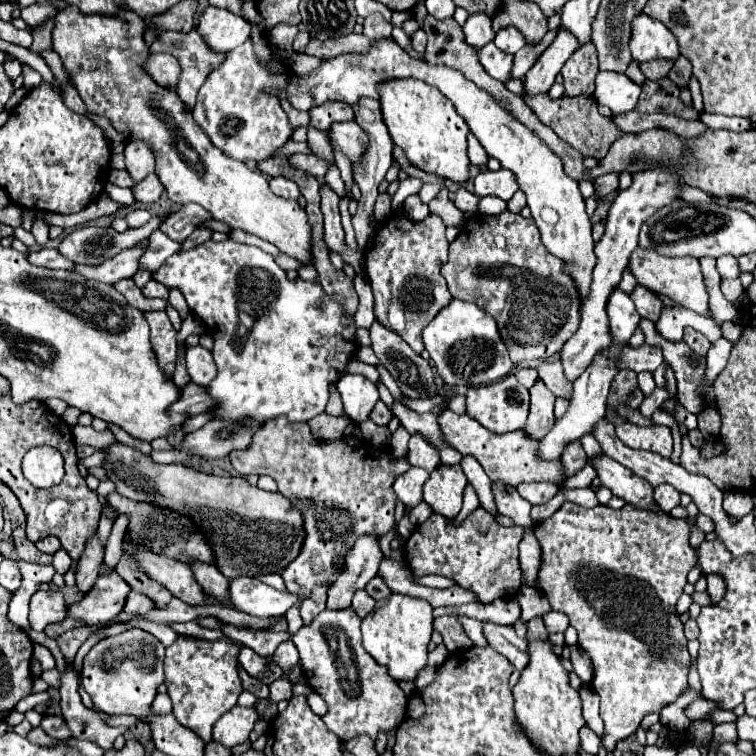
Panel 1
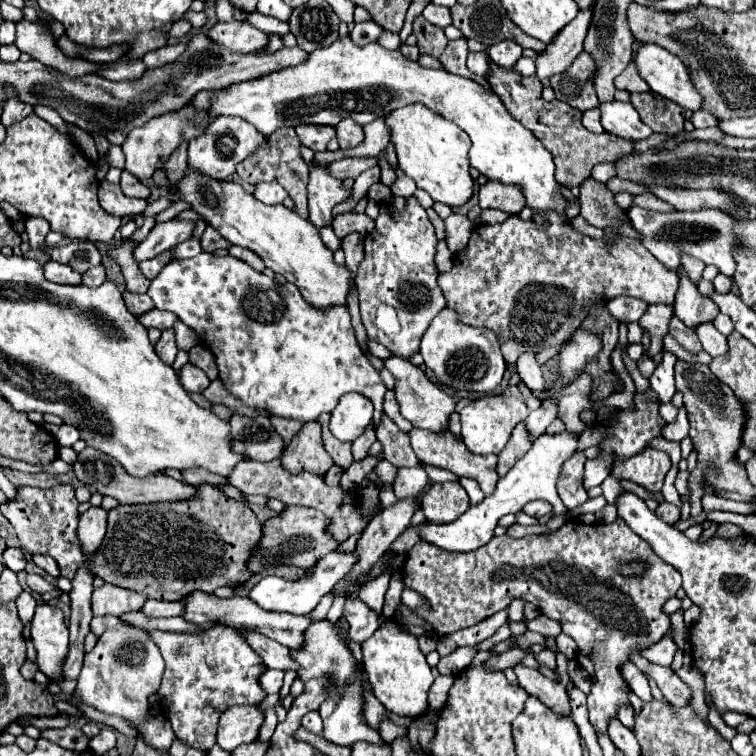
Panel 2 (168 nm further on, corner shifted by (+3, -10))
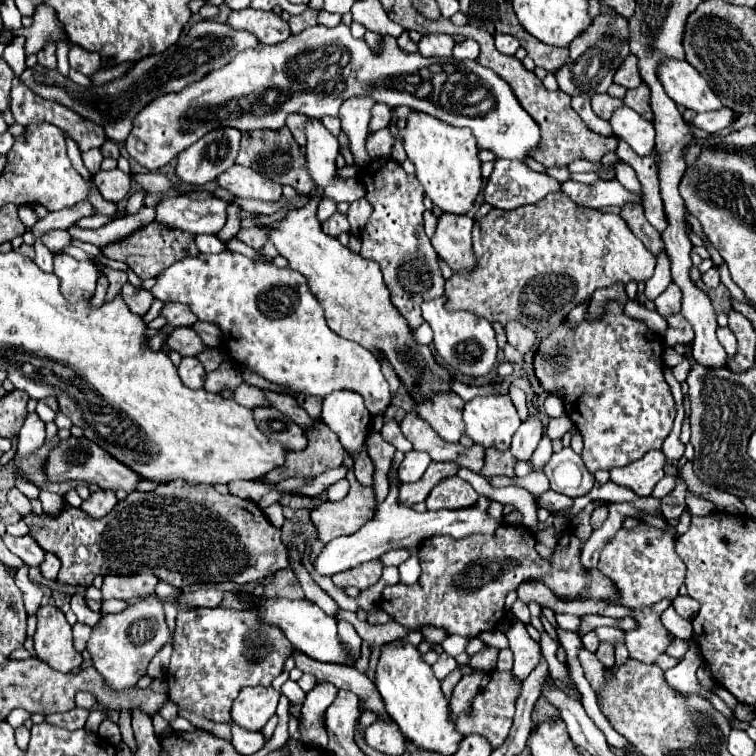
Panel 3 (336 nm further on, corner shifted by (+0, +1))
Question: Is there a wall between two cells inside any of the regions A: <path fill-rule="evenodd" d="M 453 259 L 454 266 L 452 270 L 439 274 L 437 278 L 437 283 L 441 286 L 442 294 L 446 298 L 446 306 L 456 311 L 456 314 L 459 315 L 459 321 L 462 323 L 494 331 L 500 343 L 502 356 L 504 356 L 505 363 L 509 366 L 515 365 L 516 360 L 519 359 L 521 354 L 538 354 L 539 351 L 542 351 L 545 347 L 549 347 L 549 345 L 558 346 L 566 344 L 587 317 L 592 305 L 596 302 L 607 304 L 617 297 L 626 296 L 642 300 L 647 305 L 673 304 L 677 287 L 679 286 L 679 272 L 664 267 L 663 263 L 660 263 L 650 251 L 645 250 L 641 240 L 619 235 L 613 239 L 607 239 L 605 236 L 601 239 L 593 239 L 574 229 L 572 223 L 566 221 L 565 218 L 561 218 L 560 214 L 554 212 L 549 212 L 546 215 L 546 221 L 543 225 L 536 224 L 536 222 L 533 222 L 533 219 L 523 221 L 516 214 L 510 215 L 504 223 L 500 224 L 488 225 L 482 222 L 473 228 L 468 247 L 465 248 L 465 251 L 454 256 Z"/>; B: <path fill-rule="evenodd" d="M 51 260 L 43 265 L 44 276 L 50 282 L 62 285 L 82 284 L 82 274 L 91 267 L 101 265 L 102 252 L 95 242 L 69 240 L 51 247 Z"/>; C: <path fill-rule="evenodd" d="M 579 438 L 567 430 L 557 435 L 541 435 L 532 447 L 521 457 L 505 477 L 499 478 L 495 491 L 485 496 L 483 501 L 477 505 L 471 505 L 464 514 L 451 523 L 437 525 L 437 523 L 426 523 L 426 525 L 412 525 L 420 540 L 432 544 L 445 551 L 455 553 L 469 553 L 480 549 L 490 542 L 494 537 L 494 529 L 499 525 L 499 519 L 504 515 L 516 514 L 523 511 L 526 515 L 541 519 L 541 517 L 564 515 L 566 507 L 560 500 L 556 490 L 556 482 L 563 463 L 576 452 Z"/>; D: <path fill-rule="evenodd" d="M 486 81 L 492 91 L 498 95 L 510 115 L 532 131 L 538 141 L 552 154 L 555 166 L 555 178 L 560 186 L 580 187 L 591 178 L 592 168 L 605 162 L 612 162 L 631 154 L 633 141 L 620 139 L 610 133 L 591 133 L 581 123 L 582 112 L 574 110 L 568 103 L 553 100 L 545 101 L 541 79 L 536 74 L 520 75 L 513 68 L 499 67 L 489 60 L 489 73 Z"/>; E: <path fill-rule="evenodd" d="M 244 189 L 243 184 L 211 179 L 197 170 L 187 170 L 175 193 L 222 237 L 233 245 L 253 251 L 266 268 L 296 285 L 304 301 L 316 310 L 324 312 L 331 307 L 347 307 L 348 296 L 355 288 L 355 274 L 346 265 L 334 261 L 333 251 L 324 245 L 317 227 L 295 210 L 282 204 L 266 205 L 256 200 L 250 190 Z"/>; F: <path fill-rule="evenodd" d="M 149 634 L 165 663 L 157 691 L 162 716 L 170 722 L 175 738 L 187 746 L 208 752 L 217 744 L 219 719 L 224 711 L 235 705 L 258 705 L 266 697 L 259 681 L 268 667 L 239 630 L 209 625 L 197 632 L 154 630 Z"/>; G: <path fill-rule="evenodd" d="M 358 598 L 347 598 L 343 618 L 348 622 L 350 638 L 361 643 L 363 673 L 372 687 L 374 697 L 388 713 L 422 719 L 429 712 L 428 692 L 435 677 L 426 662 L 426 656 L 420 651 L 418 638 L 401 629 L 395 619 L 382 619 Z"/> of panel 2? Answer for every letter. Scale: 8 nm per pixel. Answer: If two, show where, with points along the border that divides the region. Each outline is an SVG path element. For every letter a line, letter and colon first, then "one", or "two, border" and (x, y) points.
A: one
B: two, border (51, 260), (68, 265), (79, 273)
C: two, border (522, 510), (532, 500), (542, 498), (552, 507), (551, 515)
D: one
E: one
F: one
G: two, border (382, 619), (375, 630), (361, 643)

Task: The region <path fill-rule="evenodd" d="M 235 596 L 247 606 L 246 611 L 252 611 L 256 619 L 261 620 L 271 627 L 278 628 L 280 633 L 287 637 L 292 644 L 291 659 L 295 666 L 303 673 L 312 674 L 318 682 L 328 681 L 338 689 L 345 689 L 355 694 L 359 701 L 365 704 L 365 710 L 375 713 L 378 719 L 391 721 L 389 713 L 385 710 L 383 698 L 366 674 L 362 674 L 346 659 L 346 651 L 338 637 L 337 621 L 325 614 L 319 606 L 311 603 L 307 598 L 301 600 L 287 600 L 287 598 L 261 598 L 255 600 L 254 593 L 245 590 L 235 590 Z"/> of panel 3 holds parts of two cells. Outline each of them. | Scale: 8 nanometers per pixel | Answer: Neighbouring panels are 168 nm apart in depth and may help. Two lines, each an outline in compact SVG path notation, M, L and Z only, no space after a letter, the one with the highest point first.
M235 590L234 593L247 606L246 611L252 611L256 615L256 619L270 624L271 627L278 628L278 631L291 642L292 649L303 652L303 654L307 654L307 656L319 660L319 662L350 664L346 659L346 651L342 641L338 637L337 621L325 614L317 604L311 603L307 598L301 600L287 600L287 598L255 600L256 595L252 592Z
M292 649L290 658L301 672L312 674L318 682L328 681L338 689L348 690L365 704L366 711L375 713L378 719L391 721L376 684L369 680L366 674L359 672L354 663L319 662L296 649Z

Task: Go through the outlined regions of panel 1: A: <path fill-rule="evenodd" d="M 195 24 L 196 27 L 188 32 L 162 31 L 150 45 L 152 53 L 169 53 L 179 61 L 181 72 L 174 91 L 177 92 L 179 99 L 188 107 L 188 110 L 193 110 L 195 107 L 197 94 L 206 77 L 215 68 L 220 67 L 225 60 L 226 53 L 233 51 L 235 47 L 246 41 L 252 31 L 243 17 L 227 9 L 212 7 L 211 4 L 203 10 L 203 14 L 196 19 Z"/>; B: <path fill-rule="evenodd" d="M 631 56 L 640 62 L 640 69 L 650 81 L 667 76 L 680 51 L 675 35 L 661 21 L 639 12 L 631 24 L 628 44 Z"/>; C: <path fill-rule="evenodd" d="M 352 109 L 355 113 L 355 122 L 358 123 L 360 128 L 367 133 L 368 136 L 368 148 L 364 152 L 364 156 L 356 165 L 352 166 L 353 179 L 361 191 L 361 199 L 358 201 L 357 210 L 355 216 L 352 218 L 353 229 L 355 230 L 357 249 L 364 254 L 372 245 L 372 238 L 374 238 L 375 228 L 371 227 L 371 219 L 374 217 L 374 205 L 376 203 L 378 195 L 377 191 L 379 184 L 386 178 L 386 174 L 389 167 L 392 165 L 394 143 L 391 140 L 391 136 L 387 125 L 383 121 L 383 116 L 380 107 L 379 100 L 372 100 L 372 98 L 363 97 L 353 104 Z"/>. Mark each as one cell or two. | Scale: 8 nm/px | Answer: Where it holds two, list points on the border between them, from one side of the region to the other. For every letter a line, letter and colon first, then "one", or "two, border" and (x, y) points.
A: two, border (195, 28), (196, 32), (211, 49), (225, 54)
B: two, border (674, 60), (658, 58), (640, 63)
C: one

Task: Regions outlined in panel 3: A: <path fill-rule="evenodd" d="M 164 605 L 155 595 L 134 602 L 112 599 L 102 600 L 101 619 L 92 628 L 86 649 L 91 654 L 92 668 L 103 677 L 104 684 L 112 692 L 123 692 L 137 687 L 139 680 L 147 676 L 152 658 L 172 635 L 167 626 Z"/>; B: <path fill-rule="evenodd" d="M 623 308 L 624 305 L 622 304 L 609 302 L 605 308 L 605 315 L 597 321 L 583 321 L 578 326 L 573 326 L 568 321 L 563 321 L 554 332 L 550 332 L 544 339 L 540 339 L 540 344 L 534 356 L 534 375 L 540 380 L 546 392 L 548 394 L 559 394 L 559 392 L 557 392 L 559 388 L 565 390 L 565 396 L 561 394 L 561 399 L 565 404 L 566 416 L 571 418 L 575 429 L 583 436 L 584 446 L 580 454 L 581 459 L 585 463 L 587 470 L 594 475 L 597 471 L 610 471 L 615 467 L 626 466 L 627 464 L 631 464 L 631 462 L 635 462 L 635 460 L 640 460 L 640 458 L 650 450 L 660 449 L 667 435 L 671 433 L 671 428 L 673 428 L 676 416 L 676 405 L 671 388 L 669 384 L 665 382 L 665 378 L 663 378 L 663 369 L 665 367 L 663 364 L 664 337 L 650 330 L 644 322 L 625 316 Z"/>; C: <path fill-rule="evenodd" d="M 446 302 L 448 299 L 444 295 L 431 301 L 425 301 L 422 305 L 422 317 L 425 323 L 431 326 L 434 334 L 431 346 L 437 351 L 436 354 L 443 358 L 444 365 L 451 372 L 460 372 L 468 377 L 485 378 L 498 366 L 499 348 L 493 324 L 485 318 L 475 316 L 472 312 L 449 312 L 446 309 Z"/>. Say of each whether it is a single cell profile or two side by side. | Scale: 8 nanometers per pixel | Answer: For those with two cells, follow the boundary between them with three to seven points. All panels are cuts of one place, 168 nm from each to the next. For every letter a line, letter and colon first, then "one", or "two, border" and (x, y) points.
A: two, border (131, 602), (121, 611), (102, 615)
B: one
C: one

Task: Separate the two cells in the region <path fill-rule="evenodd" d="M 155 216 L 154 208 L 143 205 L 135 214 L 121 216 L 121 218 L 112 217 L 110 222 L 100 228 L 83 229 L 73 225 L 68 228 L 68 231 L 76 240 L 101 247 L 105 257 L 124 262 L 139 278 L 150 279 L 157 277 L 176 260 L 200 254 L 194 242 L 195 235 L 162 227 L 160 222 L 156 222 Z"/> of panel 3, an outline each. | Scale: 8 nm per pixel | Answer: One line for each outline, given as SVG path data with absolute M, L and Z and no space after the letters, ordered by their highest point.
M141 207L141 209L131 216L121 216L121 218L112 217L110 222L100 226L97 229L83 229L78 226L70 226L69 233L76 240L81 240L95 246L103 247L120 242L124 238L129 238L135 232L141 230L155 220L156 210L150 207Z
M150 222L129 238L124 238L120 242L114 242L103 247L105 257L111 260L121 261L127 264L131 270L141 279L157 277L158 274L171 266L176 260L182 260L187 256L197 256L198 248L194 242L195 235L176 229L162 227L160 222Z

